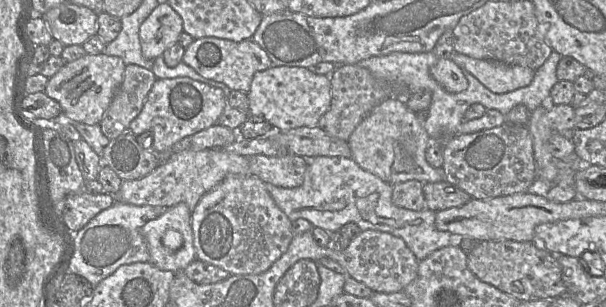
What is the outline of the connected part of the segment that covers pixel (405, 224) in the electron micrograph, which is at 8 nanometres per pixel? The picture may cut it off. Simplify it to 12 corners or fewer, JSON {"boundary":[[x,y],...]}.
{"boundary":[[352,157],[308,158],[295,188],[265,183],[291,221],[330,240],[349,222],[401,238],[418,261],[459,237],[394,205]]}

